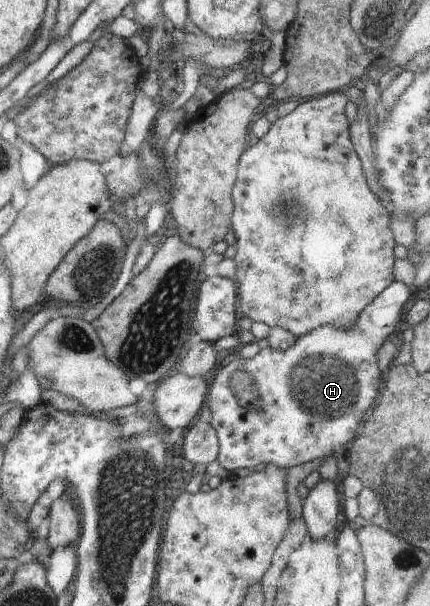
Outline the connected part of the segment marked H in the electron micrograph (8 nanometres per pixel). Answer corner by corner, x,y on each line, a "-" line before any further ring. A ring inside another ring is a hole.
393,281
368,304
348,327
324,324
306,335
298,336
295,344
286,351
271,347
261,349
253,358
227,359
227,366
221,368
208,386
207,406
211,410
210,425
215,429
219,441
217,462
232,472
237,468
260,468
272,464
285,469
323,459
345,449
354,439
359,426
371,408
377,403
383,379
377,366
377,352
385,340
392,338
397,322
401,320
403,306
407,304
413,289
402,281
-
243,370
255,380
255,395
261,398
262,411
246,411
239,406
231,391
231,376

